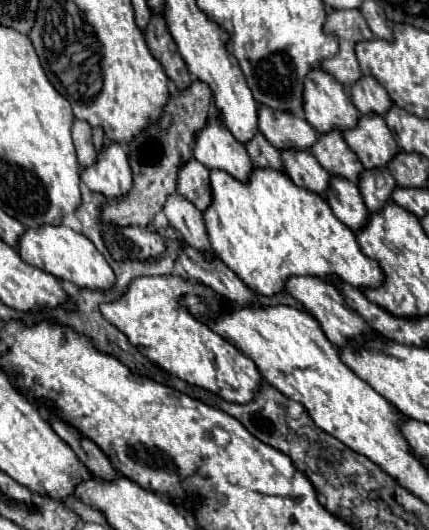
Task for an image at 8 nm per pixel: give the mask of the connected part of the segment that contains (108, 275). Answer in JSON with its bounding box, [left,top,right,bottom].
[19,225,115,291]

